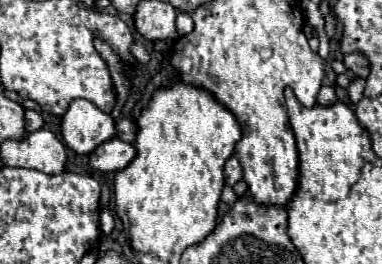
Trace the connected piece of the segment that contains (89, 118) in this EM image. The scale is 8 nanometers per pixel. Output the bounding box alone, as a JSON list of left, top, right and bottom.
[61,99,117,155]

